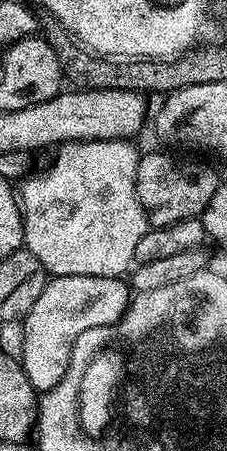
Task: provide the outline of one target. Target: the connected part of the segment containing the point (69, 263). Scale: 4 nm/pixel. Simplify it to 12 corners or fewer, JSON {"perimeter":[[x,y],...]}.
{"perimeter":[[63,142],[21,179],[47,275],[122,278],[148,223],[140,150]]}

